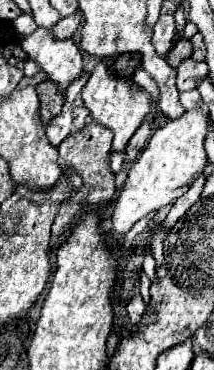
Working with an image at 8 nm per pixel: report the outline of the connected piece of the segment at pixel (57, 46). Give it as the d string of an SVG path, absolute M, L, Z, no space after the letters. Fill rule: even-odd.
M36 29L32 35L20 41L20 47L30 59L34 59L48 75L50 81L58 83L58 91L64 95L72 81L84 71L80 49L72 39L54 39L48 29Z

